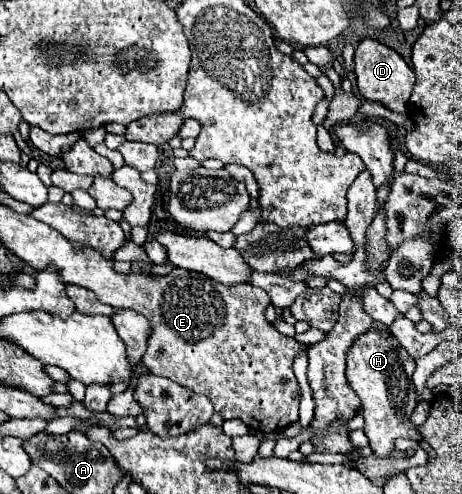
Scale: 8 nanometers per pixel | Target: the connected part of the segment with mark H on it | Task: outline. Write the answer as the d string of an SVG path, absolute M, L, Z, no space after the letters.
M371 328L361 334L347 352L345 378L363 404L365 434L375 456L391 456L397 438L421 440L421 434L411 424L411 412L415 410L415 386L413 386L415 360L389 330Z

